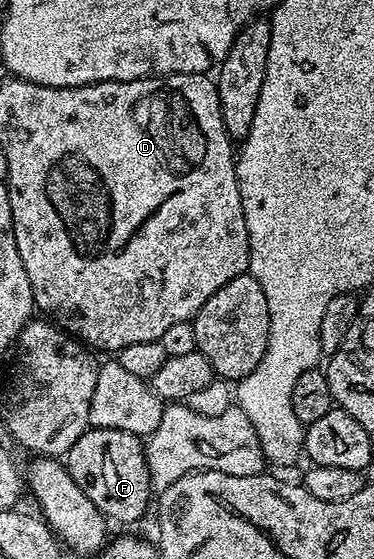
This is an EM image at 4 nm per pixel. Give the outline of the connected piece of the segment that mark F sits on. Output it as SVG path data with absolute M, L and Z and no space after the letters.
M91 427L67 451L65 466L85 497L89 497L108 520L135 523L146 513L150 503L152 506L151 470L147 464L145 443L140 436L121 429Z

